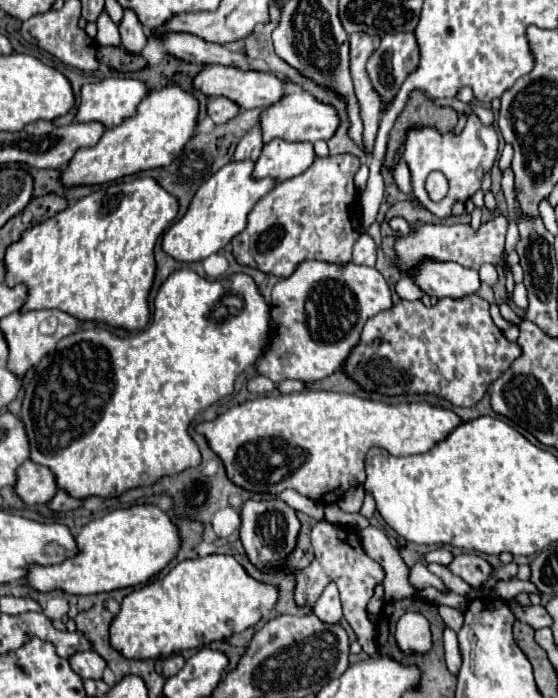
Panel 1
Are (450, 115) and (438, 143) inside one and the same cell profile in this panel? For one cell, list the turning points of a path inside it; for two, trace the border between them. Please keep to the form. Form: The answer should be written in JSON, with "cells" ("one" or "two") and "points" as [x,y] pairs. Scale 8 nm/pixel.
{"cells":"two","points":[[399,158],[407,133],[411,129],[431,126],[433,129],[438,129],[441,133],[452,131]]}

